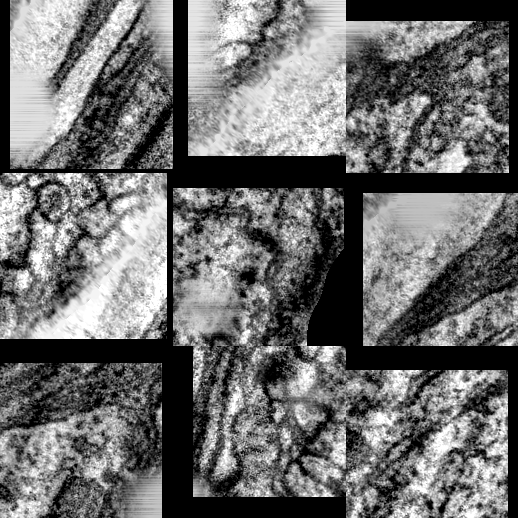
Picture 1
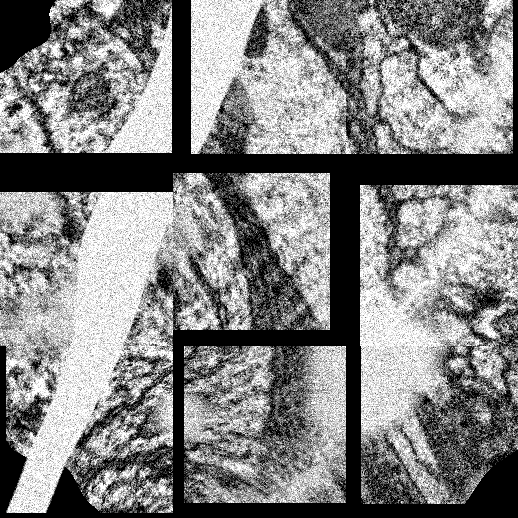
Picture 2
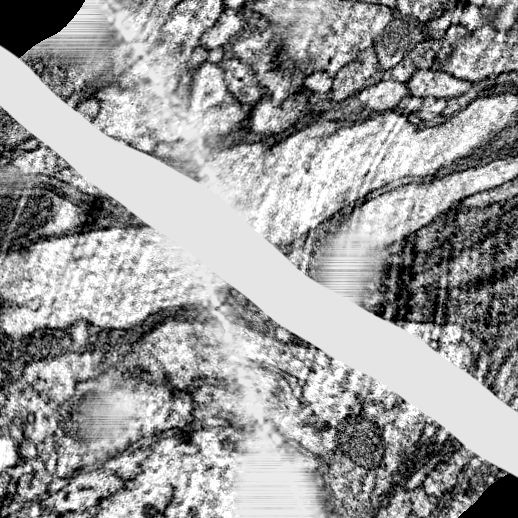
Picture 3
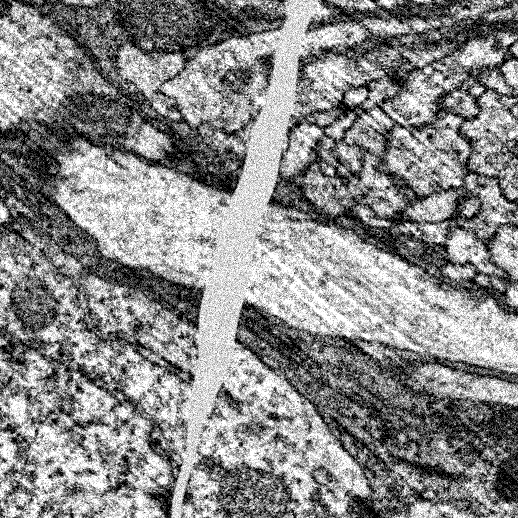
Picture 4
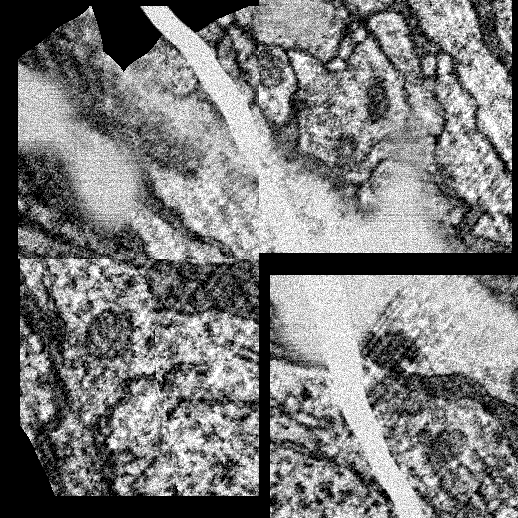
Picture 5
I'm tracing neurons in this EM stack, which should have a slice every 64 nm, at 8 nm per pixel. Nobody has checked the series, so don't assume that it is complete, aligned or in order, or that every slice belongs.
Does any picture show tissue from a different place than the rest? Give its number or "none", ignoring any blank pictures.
none

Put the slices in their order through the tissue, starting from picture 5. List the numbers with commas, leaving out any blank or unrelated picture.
5, 2, 3, 1, 4

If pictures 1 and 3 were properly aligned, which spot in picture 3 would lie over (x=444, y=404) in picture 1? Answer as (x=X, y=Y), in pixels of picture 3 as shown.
(x=214, y=413)

